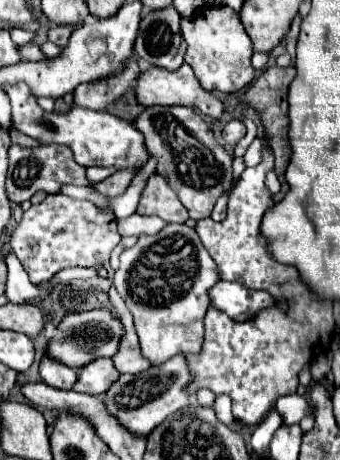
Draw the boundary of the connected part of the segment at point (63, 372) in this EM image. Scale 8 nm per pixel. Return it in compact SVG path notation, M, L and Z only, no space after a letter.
M47 353L41 359L39 373L41 373L43 383L47 383L51 387L59 387L59 389L71 389L75 383L75 377L77 377L77 371L73 367L63 365L61 361L55 361Z

